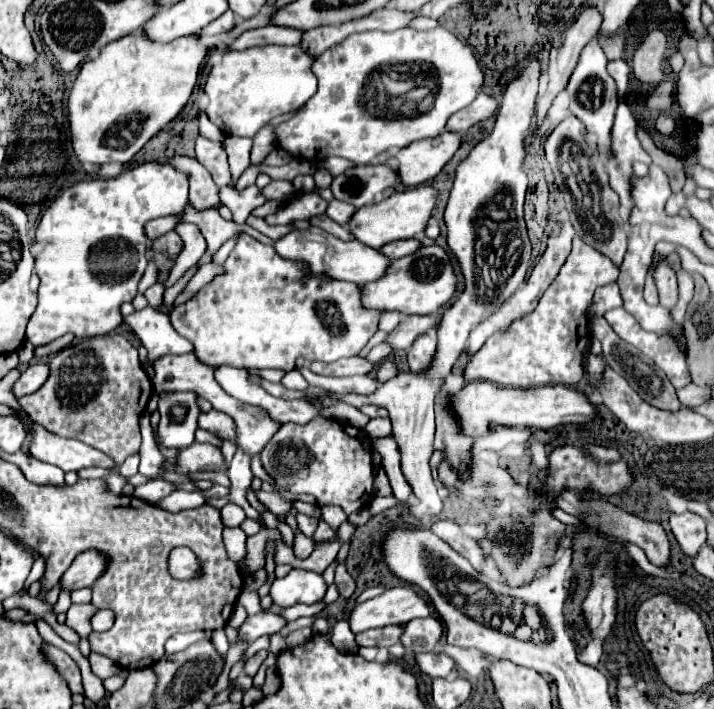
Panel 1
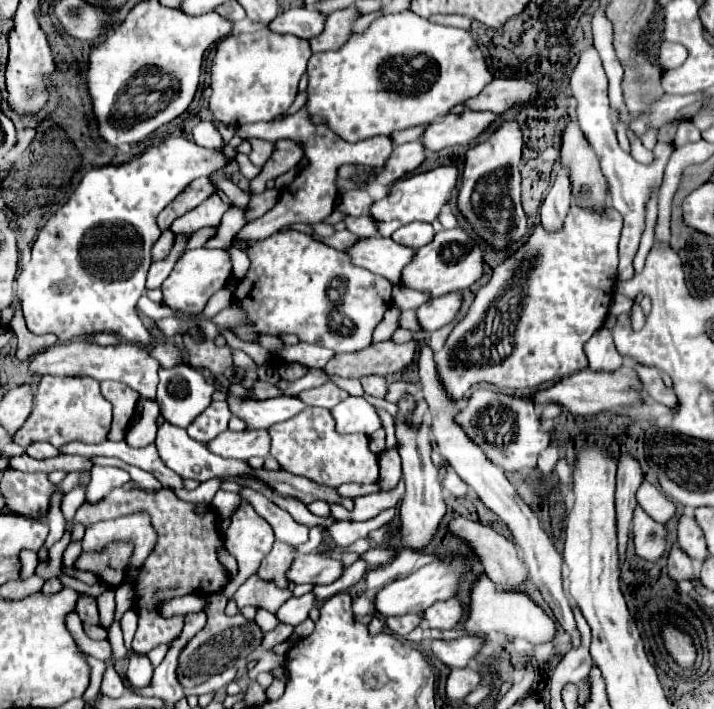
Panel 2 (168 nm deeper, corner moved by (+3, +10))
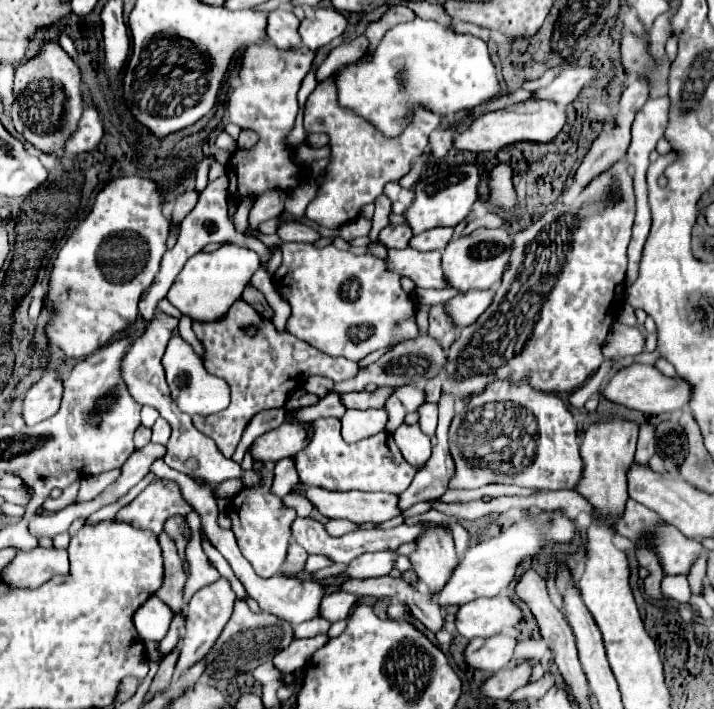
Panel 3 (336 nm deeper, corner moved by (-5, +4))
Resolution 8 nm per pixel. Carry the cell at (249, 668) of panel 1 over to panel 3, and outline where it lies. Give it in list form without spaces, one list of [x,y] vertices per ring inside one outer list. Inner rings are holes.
[[[314,618],[314,620],[308,620],[308,622],[294,626],[294,638],[300,640],[300,638],[316,636],[316,634],[326,634],[328,628],[330,628],[330,622],[326,622],[322,618]]]

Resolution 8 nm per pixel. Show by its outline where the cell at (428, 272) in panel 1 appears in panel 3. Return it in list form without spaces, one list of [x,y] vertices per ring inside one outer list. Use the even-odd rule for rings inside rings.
[[[506,226],[496,230],[480,228],[468,236],[454,236],[442,254],[442,272],[446,284],[458,292],[488,290],[490,286],[498,284],[508,264],[510,244],[512,244],[512,232]]]

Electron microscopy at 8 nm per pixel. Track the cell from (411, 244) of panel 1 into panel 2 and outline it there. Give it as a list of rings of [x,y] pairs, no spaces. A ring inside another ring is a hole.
[[[418,222],[406,224],[406,226],[402,226],[400,230],[396,230],[392,234],[394,242],[400,242],[400,244],[416,248],[416,250],[422,248],[422,246],[426,246],[426,244],[430,244],[432,238],[434,238],[432,224],[418,224]]]

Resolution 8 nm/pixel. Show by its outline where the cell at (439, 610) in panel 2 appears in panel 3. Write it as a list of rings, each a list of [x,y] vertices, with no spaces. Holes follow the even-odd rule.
[[[502,592],[494,598],[478,598],[462,604],[454,616],[454,626],[464,638],[488,638],[518,624],[520,618],[522,614],[512,604],[510,594]]]

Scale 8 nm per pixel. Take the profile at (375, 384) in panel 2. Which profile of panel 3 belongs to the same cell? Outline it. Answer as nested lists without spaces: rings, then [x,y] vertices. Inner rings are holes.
[[[398,386],[386,400],[384,410],[388,412],[388,432],[394,432],[408,412],[414,412],[424,402],[424,392],[412,386]]]

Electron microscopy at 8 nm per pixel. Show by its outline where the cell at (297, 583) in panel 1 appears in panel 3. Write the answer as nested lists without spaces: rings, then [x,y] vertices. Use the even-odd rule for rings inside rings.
[[[392,550],[384,552],[372,552],[372,554],[362,554],[356,560],[350,560],[344,568],[340,578],[356,578],[356,580],[366,580],[366,578],[378,578],[384,576],[392,570],[392,562],[396,560]]]

